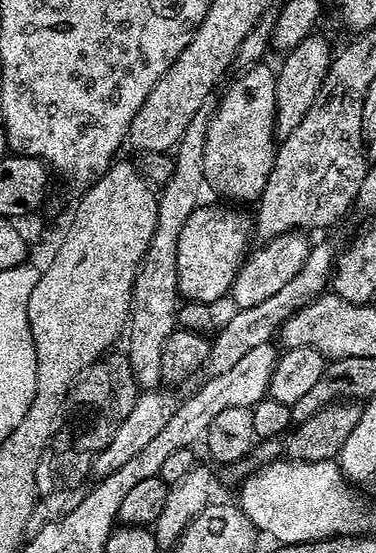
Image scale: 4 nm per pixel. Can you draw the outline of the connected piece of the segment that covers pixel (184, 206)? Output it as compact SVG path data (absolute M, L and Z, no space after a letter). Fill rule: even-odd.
M210 96L203 100L199 112L191 116L191 124L182 132L180 140L172 151L173 171L171 176L160 187L156 195L157 223L151 236L151 244L147 244L147 252L143 256L137 275L133 281L133 299L129 305L129 321L127 323L127 339L129 350L127 357L138 387L142 391L155 390L162 385L160 368L162 367L163 346L173 330L178 329L177 308L179 295L179 272L177 271L177 249L179 248L179 232L183 224L187 224L187 216L199 205L197 193L206 185L203 172L203 148L207 148L207 128L213 113L217 110L218 99Z

